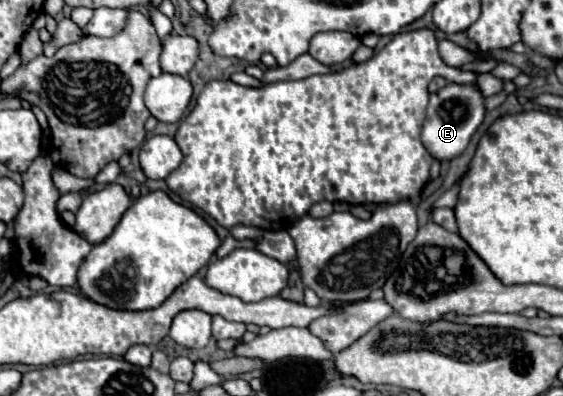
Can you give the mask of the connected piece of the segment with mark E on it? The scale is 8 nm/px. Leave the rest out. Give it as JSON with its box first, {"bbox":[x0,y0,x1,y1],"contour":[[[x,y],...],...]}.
{"bbox":[421,82,485,162],"contour":[[[449,82],[445,88],[433,92],[429,98],[427,118],[423,122],[423,132],[421,132],[421,142],[433,158],[437,158],[441,162],[445,162],[445,160],[449,162],[467,148],[471,136],[483,124],[483,118],[485,118],[485,96],[479,90],[479,86]]]}

